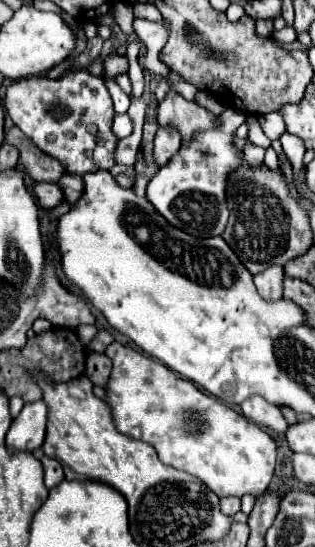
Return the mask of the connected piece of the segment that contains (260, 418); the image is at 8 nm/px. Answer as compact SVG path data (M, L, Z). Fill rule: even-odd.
M255 395L249 397L247 401L241 403L241 411L247 419L251 419L257 425L265 425L269 429L273 429L275 433L285 433L287 431L287 421L283 417L283 413L279 411L279 407L273 407L271 403L267 403L263 397Z

